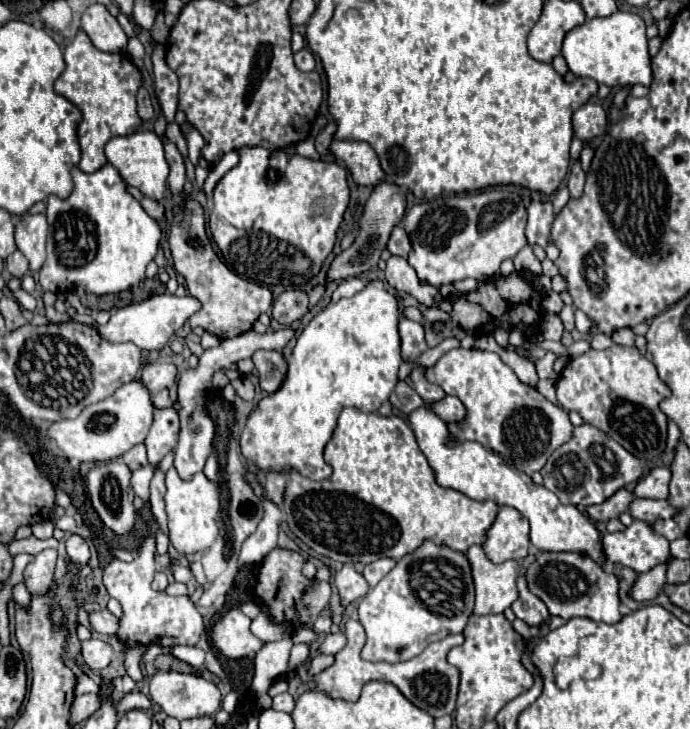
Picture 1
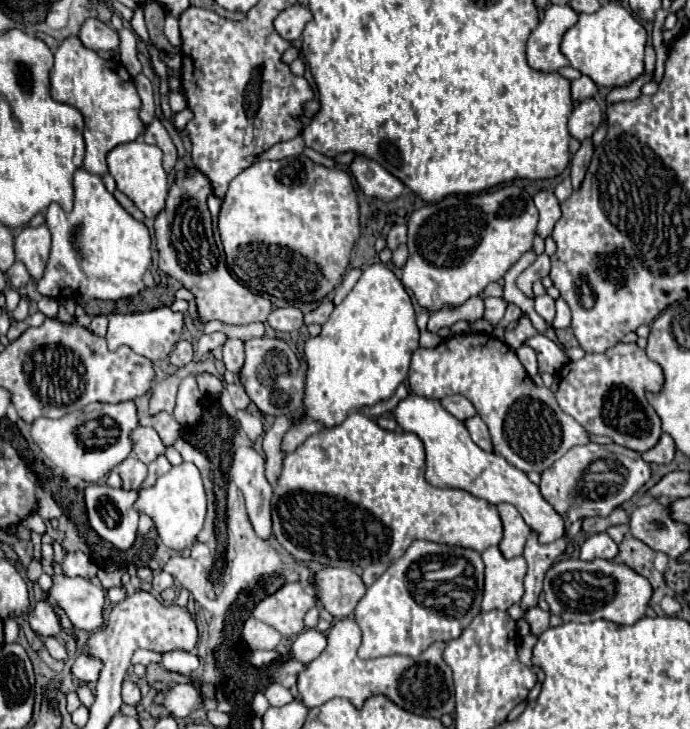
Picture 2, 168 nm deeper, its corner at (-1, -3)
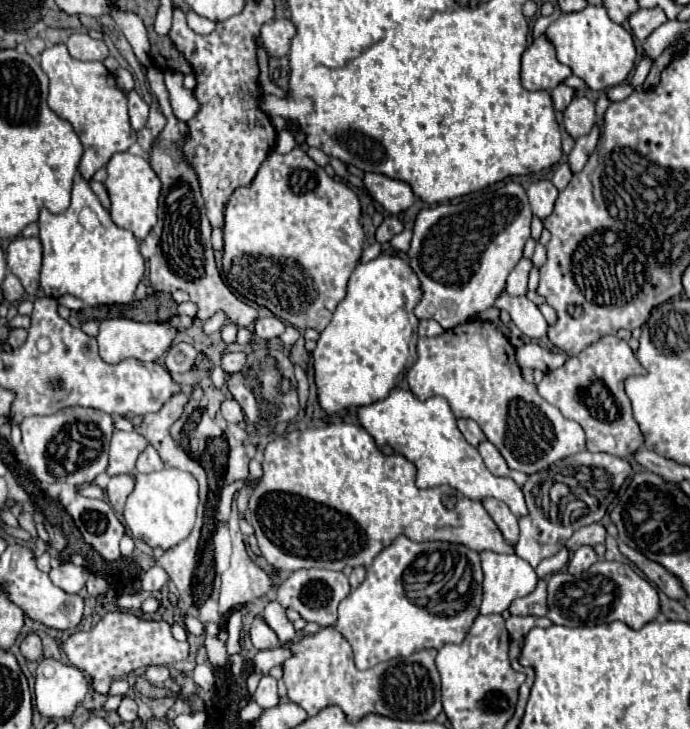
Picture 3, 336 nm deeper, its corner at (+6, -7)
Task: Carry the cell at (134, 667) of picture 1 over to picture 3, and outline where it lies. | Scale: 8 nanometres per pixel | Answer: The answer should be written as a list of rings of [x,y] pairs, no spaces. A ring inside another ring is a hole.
[[[149,666],[145,674],[147,674],[149,682],[157,686],[157,684],[163,684],[169,678],[169,668],[165,668],[165,666]]]

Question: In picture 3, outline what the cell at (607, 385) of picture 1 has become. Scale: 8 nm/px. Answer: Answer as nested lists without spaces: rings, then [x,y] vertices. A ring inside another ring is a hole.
[[[601,336],[577,356],[567,358],[561,368],[547,372],[537,388],[539,394],[549,404],[557,406],[565,418],[581,424],[589,452],[607,452],[619,458],[629,458],[639,446],[643,446],[643,438],[633,420],[631,402],[625,396],[623,382],[627,376],[637,374],[645,374],[645,368],[637,362],[629,344],[617,336]]]

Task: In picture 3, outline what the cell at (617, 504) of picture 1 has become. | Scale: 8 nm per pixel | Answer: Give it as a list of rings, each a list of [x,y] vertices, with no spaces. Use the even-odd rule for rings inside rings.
[[[593,524],[593,526],[585,526],[585,528],[577,530],[577,534],[573,534],[573,538],[569,538],[565,548],[569,552],[575,552],[581,546],[595,546],[599,542],[605,542],[605,528],[601,524]]]

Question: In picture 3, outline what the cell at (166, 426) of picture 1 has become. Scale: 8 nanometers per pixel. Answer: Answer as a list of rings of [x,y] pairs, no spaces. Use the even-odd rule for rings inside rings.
[[[113,432],[111,448],[109,448],[109,466],[107,476],[131,474],[135,470],[137,456],[145,450],[149,442],[139,432]]]

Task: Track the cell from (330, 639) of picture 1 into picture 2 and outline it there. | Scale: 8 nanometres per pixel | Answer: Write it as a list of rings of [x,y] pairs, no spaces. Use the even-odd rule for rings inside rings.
[[[312,628],[312,630],[304,630],[296,638],[296,642],[292,646],[292,652],[294,652],[294,658],[296,660],[308,664],[308,662],[316,660],[326,650],[326,644],[328,644],[326,634],[322,634],[320,630],[314,630]]]

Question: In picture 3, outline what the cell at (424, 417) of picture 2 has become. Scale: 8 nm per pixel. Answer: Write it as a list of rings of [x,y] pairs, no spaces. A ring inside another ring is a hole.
[[[393,388],[387,398],[357,408],[359,424],[373,436],[375,444],[383,448],[389,444],[397,454],[405,456],[409,462],[417,466],[417,486],[433,488],[433,486],[453,486],[463,492],[471,500],[483,500],[487,496],[505,502],[515,516],[525,516],[525,498],[521,488],[511,478],[493,476],[483,464],[477,448],[469,446],[455,424],[455,414],[449,404],[441,396],[433,396],[429,400],[419,400],[411,390]]]

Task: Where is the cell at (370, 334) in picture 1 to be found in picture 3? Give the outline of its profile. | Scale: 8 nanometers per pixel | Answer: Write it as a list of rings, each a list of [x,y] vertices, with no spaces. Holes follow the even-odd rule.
[[[379,254],[375,260],[359,264],[349,280],[345,300],[335,308],[329,326],[321,332],[317,346],[313,350],[315,362],[315,380],[319,388],[319,404],[327,414],[333,414],[341,408],[357,408],[373,404],[395,388],[397,378],[405,372],[407,362],[413,362],[415,344],[417,344],[417,326],[419,320],[413,314],[413,308],[419,304],[423,292],[417,274],[399,254]]]

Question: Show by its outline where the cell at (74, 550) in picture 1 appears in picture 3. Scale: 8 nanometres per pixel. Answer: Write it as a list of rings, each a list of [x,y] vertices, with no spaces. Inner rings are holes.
[[[65,562],[65,564],[59,564],[59,566],[51,568],[49,578],[55,586],[65,590],[67,594],[77,594],[85,586],[85,582],[89,578],[89,572],[81,566],[75,566],[73,562]]]

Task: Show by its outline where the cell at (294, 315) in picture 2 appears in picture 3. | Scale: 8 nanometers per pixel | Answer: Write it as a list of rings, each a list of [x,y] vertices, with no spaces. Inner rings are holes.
[[[275,316],[255,320],[255,334],[257,334],[259,338],[263,338],[263,340],[279,338],[283,332],[285,332],[285,324],[283,324],[279,318],[275,318]]]

